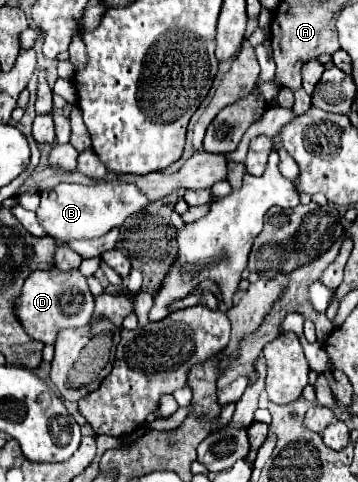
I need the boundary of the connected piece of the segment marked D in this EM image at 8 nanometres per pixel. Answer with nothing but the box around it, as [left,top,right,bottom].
[16,268,94,344]

